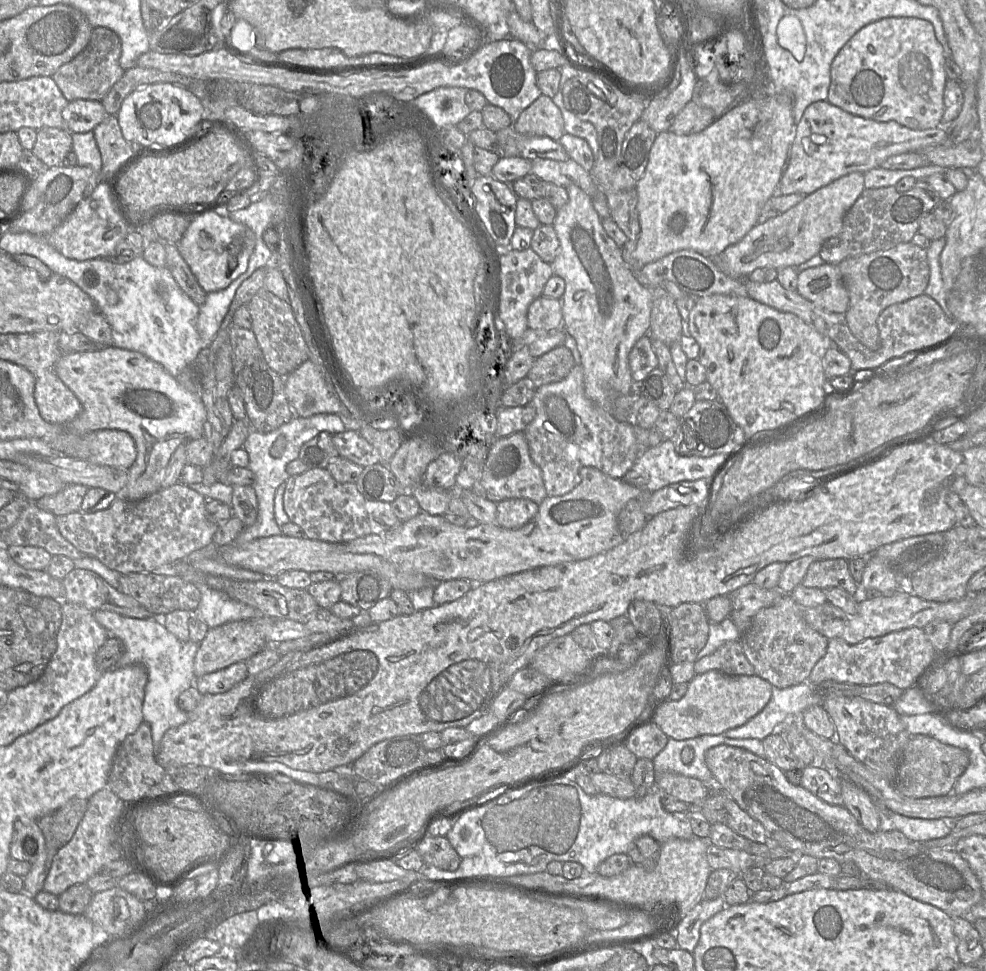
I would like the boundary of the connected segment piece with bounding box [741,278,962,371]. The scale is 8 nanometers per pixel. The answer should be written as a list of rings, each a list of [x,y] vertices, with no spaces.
[[[747,278],[741,280],[748,296],[753,300],[780,312],[797,316],[818,333],[836,343],[840,351],[849,358],[852,371],[876,370],[908,355],[938,347],[952,340],[953,333],[959,329],[959,324],[962,324],[950,320],[938,303],[924,293],[883,310],[877,319],[876,342],[869,340],[865,347],[850,331],[845,313],[828,312],[804,299],[797,291],[786,290],[776,279],[769,283],[753,282]]]

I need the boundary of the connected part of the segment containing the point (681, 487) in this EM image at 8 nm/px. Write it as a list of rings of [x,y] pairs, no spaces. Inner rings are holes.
[[[709,480],[684,481],[663,487],[651,493],[643,505],[643,512],[653,517],[659,513],[682,506],[701,505],[706,502]]]

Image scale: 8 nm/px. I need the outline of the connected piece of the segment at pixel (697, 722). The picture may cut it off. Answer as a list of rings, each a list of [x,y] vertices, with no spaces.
[[[716,670],[695,674],[686,694],[679,700],[667,699],[658,704],[651,720],[674,740],[723,734],[756,716],[769,702],[772,689],[772,684],[756,675],[733,676]]]

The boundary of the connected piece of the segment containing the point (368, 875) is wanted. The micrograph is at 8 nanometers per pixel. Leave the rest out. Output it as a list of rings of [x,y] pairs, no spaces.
[[[390,860],[360,864],[356,866],[356,871],[359,880],[378,883],[402,880],[408,884],[412,884],[424,878],[420,872],[402,869],[394,861]]]

